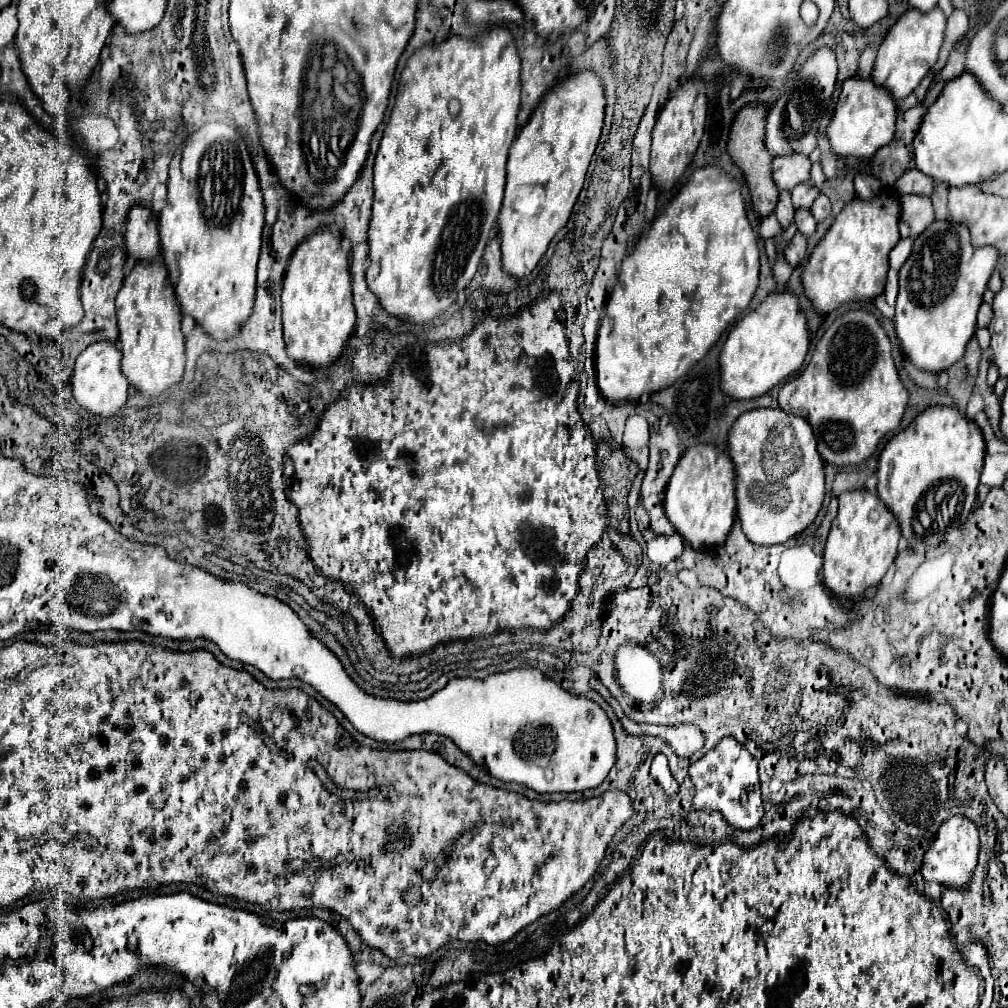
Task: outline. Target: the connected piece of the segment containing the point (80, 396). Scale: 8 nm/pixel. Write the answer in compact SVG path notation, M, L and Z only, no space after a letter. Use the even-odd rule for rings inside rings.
M92 343L76 359L76 367L74 367L70 385L72 385L74 399L88 413L94 413L100 417L114 417L126 405L128 381L120 371L120 359L122 359L120 349L116 345L110 345L110 343Z

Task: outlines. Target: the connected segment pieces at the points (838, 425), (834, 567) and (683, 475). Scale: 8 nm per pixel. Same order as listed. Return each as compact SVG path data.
M868 311L840 315L818 341L800 377L782 385L778 403L786 413L804 417L812 425L826 463L842 467L864 463L880 439L898 429L908 403L908 391L894 367L890 339L876 315Z
M866 489L842 493L838 515L832 523L824 549L824 585L838 597L846 597L850 601L864 599L870 589L880 585L888 567L896 559L898 539L898 521L888 507L884 507L878 495Z
M696 445L688 449L680 463L676 465L676 471L666 487L666 499L664 499L664 511L668 521L674 525L676 533L694 549L694 551L708 551L710 547L720 547L734 523L736 517L736 495L734 495L734 465L728 459L728 455L716 455L716 447L712 445Z

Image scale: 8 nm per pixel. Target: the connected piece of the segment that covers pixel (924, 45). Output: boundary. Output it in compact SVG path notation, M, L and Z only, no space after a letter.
M934 7L928 13L910 9L890 27L888 37L878 47L872 81L878 87L884 87L896 101L908 97L938 61L940 45L944 39L944 27L946 27L946 15L942 13L940 7Z

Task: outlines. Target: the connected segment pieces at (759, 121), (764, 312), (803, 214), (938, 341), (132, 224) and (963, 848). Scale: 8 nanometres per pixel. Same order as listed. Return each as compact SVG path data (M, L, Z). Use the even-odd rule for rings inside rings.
M748 105L748 107L744 107L734 119L730 139L728 139L728 155L732 157L734 165L746 177L750 197L752 197L752 207L758 213L758 217L768 217L776 209L776 203L778 203L778 187L772 181L772 155L768 153L768 149L764 145L766 113L768 111L766 111L764 105Z
M788 291L770 293L760 303L758 309L754 309L744 319L740 319L740 323L736 323L736 327L730 331L726 343L724 343L722 351L720 351L720 387L732 399L754 399L754 397L760 397L760 395L768 393L780 381L784 381L790 375L794 375L802 367L804 357L808 353L808 347L810 347L808 325L806 325L806 315L800 309L798 297L788 293Z
M796 209L796 219L794 219L798 231L806 237L812 237L816 233L816 219L812 217L810 209Z
M934 221L914 239L914 249L900 269L894 325L904 355L918 369L940 373L964 357L966 343L976 331L976 313L996 263L998 251L992 247L972 247L968 227L954 221Z
M144 205L132 207L126 223L124 243L128 255L136 261L154 261L160 255L160 239L158 239L158 215Z
M956 815L940 825L932 847L924 855L922 877L926 881L936 881L936 883L952 887L956 891L964 891L970 885L972 873L978 865L978 849L980 849L980 841L978 841L976 825L970 819Z

